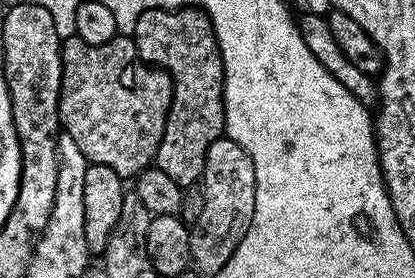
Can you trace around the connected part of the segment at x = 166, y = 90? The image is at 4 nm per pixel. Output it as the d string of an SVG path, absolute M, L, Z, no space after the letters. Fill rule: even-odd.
M117 34L116 38L102 45L90 45L86 41L78 38L65 39L60 44L60 60L62 61L62 81L60 82L60 126L63 134L74 137L74 142L78 145L78 149L82 149L82 153L88 158L89 163L97 163L98 165L110 165L110 169L114 169L114 173L118 173L121 179L128 181L133 177L140 175L147 167L153 166L158 153L158 145L162 141L162 133L166 129L166 117L170 109L170 101L172 100L172 79L159 67L149 67L148 64L140 60L140 54L136 48L136 40L127 34Z

